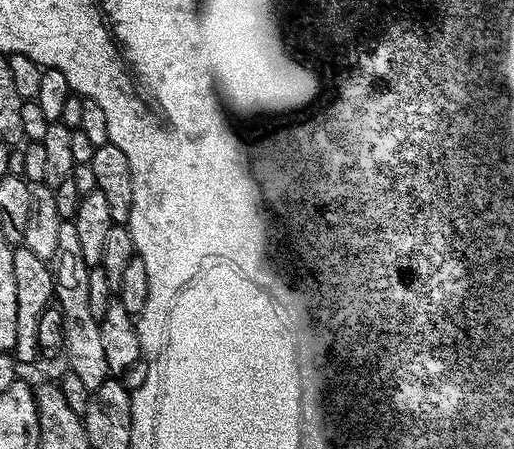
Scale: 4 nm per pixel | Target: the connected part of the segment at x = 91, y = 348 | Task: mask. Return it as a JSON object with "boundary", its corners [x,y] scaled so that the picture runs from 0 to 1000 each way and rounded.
{"boundary":[[[119,494],[113,510],[113,555],[109,570],[97,581],[101,624],[105,626],[107,682],[121,697],[121,715],[128,733],[128,795],[132,824],[144,840],[154,840],[160,857],[177,875],[191,866],[191,857],[204,853],[214,829],[206,813],[206,793],[198,786],[198,742],[195,713],[175,697],[175,617],[167,579],[160,572],[160,552],[152,539],[152,510],[144,510],[140,494]]]}

